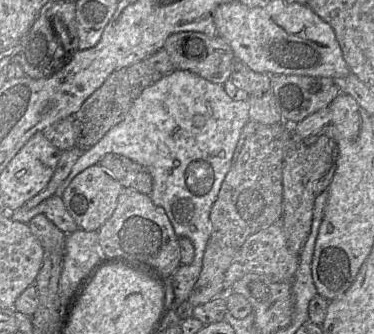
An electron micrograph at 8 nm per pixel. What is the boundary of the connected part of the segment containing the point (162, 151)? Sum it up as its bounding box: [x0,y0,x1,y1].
[55,70,250,309]

